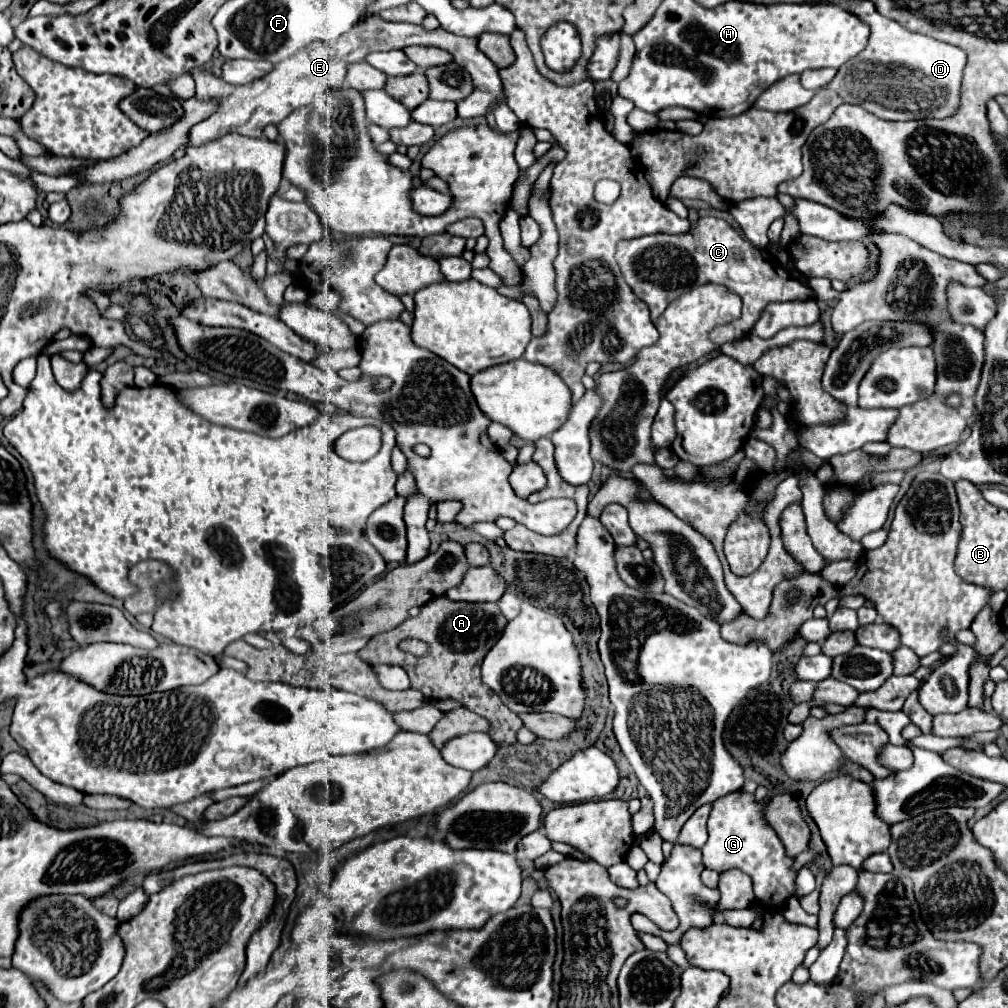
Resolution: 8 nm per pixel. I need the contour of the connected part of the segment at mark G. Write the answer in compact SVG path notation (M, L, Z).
M742 790L732 792L730 796L722 796L722 800L714 802L714 808L710 812L708 820L708 842L702 848L704 854L704 866L716 872L726 870L742 870L752 878L754 898L758 904L762 904L764 910L776 910L786 904L786 900L792 896L794 880L798 876L796 870L792 870L794 858L786 854L784 844L780 842L774 828L768 824L764 810L770 802L770 796L756 802L754 794L746 794Z

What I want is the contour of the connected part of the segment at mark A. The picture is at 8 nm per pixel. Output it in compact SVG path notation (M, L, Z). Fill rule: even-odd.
M440 596L440 598L430 600L430 604L424 604L420 616L408 618L398 628L382 634L382 636L374 636L362 650L358 650L358 658L368 664L402 666L412 680L412 688L424 692L424 696L428 700L454 698L454 700L462 702L462 706L484 716L486 720L490 720L490 724L492 724L490 736L494 740L498 740L498 744L502 744L502 746L514 744L516 734L524 724L518 714L510 712L510 708L506 708L502 704L502 700L498 700L498 696L494 692L490 692L490 688L486 684L482 684L480 668L478 668L482 664L486 652L502 636L506 624L508 624L508 620L500 612L498 604L454 602L446 596ZM404 638L418 638L418 640L426 642L430 646L430 654L424 658L416 658L412 654L402 652L398 648L398 644Z

